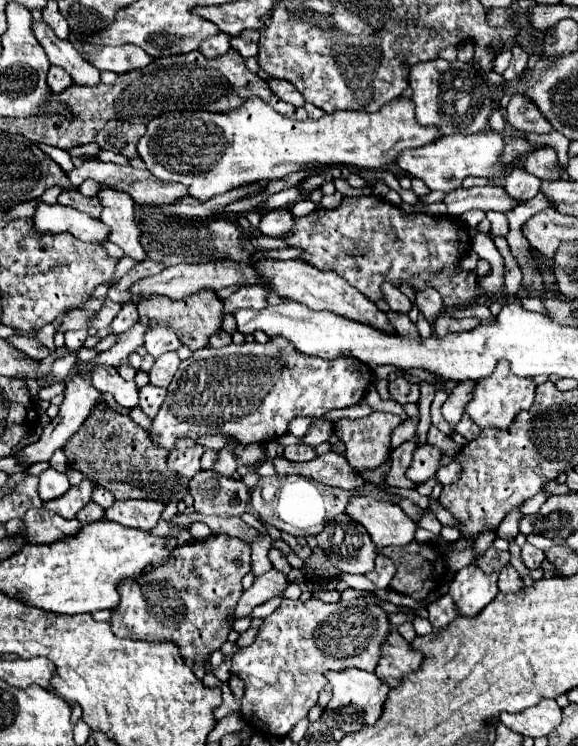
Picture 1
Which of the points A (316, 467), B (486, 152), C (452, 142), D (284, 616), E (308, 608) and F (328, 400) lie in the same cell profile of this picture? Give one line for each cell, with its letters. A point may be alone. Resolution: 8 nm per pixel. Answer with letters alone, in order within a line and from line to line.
A
B C
D E
F

